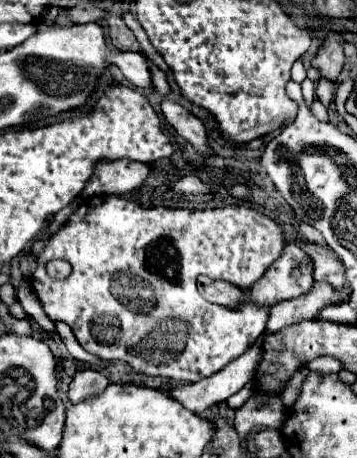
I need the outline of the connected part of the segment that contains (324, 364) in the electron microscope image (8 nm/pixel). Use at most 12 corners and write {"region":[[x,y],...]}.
{"region":[[319,357],[307,365],[317,373],[339,373],[341,363],[333,357]]}

